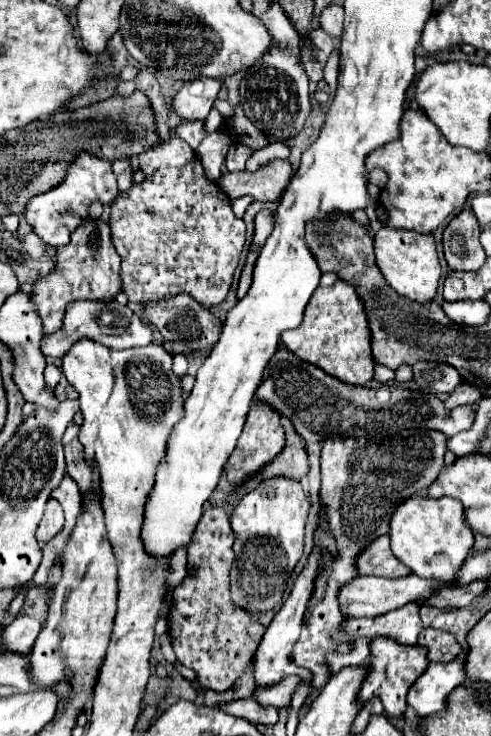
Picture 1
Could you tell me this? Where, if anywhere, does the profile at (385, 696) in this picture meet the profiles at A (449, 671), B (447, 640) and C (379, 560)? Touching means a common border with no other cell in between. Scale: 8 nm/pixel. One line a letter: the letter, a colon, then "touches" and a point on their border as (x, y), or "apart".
A: touches (415, 681)
B: touches (426, 650)
C: apart

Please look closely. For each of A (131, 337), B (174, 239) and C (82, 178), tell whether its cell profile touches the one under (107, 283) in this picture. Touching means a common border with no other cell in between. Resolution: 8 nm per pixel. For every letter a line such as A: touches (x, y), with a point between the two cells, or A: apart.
A: touches (74, 300)
B: touches (117, 254)
C: touches (71, 233)

